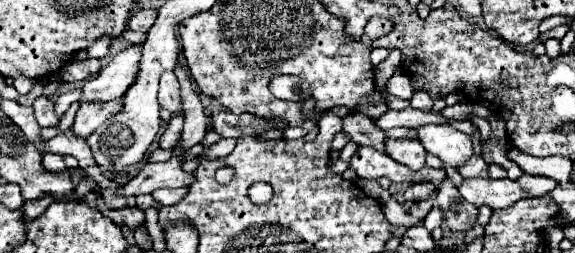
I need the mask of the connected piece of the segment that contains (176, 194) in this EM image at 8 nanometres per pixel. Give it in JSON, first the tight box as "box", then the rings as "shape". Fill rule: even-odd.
{"box":[152,187,189,205],"shape":[[[181,187],[178,189],[157,189],[156,193],[152,193],[154,195],[154,199],[158,201],[158,203],[162,203],[162,205],[174,205],[176,201],[180,201],[180,199],[184,199],[184,195],[186,195],[189,191],[189,187]]]}

